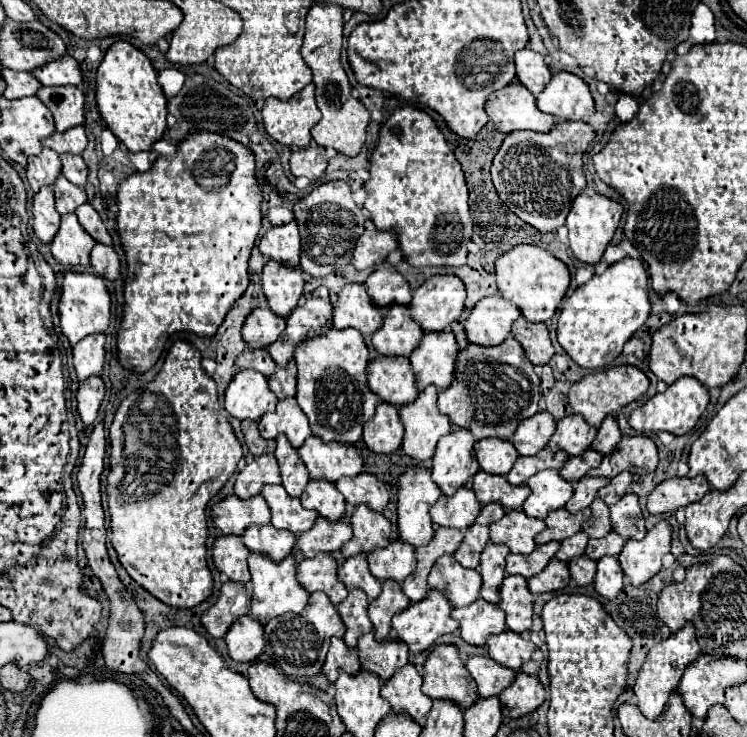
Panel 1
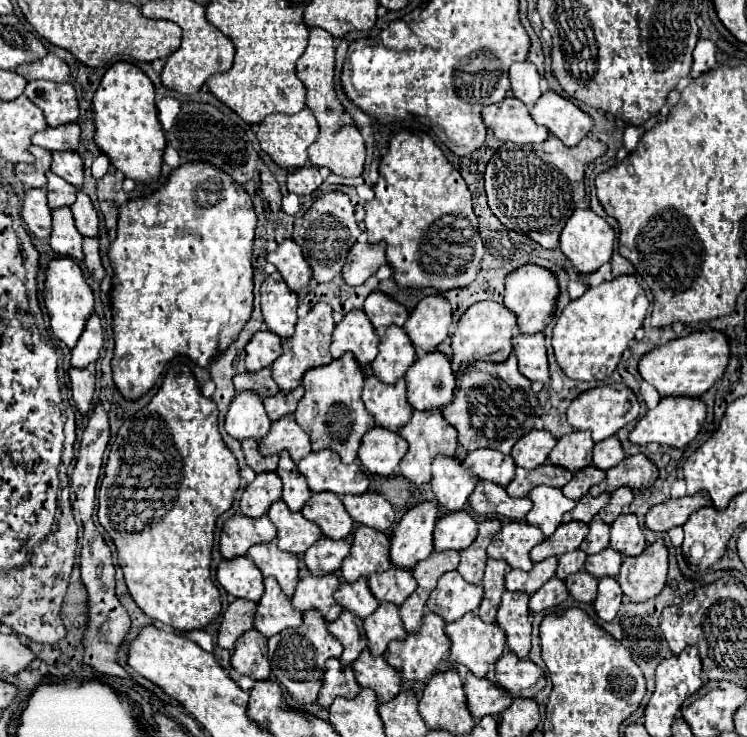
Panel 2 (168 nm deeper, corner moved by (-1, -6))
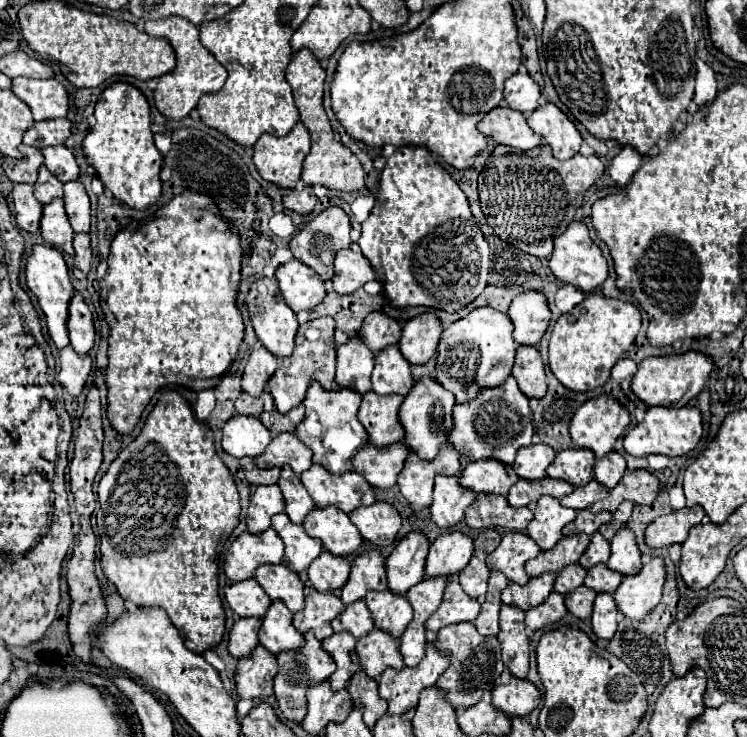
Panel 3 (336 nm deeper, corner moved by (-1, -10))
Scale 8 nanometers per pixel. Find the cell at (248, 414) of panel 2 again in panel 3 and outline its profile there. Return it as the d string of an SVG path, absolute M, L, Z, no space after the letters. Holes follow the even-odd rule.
M234 415L224 425L222 449L232 457L258 457L266 451L270 441L272 435L258 417Z

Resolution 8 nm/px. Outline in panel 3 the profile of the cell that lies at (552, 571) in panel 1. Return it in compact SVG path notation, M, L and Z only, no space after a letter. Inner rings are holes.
M552 593L542 605L538 605L526 613L526 627L532 631L544 629L546 625L560 621L566 613L568 611L564 605L564 597L560 597L558 593Z

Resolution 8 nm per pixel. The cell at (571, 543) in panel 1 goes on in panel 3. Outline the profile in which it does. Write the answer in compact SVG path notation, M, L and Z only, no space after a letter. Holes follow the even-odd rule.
M578 563L576 565L568 565L566 569L562 569L556 577L556 583L554 583L554 591L560 593L560 595L568 595L572 593L574 589L578 589L582 585L586 577L586 569L580 567Z

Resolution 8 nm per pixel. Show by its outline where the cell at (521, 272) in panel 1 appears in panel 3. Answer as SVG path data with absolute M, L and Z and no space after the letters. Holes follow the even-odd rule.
M524 291L516 295L510 305L508 317L514 323L514 341L518 345L536 347L548 329L550 309L540 291Z

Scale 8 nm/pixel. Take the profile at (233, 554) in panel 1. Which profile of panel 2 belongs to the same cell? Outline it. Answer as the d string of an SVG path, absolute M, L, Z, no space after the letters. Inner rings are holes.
M246 555L236 559L220 559L216 579L234 597L258 601L264 593L260 569Z

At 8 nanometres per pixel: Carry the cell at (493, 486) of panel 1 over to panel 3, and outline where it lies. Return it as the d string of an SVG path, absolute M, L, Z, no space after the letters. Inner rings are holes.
M482 493L476 497L472 507L466 511L466 525L470 529L482 531L488 527L504 527L508 531L526 531L534 513L528 507L512 509L504 495Z

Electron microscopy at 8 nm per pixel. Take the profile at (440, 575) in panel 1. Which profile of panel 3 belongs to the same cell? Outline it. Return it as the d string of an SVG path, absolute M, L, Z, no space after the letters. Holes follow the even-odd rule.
M456 579L448 581L446 591L444 591L444 599L438 607L438 611L426 621L426 629L432 633L438 633L438 629L446 627L446 625L454 625L454 623L462 623L462 621L476 621L480 613L480 603L478 599L468 597L460 583Z

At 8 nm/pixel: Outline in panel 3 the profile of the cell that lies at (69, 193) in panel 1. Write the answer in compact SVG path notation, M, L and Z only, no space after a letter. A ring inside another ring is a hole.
M42 165L38 171L38 181L34 183L34 197L46 205L54 197L62 197L62 183Z

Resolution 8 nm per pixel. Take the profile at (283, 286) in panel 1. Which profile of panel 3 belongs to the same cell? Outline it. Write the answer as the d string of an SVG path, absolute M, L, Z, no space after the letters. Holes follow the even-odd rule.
M262 277L256 279L250 285L250 293L244 299L244 307L248 309L248 317L252 321L254 333L258 337L258 341L276 357L288 357L294 349L294 337L298 331L298 321L296 321L296 313L284 303L284 297L280 295L276 277Z

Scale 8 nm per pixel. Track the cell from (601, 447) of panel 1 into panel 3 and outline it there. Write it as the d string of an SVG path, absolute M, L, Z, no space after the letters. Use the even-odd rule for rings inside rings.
M610 451L606 457L596 459L594 479L598 483L602 483L606 489L614 489L620 483L620 479L624 477L624 473L626 473L626 461L620 453Z

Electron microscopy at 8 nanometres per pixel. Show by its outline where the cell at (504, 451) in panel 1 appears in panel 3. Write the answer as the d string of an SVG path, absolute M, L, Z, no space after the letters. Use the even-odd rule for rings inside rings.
M482 459L468 463L460 475L460 485L474 493L508 495L508 489L518 481L512 467L496 463L496 459Z

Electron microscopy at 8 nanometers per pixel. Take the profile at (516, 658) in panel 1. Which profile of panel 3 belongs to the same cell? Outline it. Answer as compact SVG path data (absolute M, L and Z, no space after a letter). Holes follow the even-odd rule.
M512 677L508 685L500 685L492 691L492 705L510 719L530 715L540 703L540 691L526 679Z

